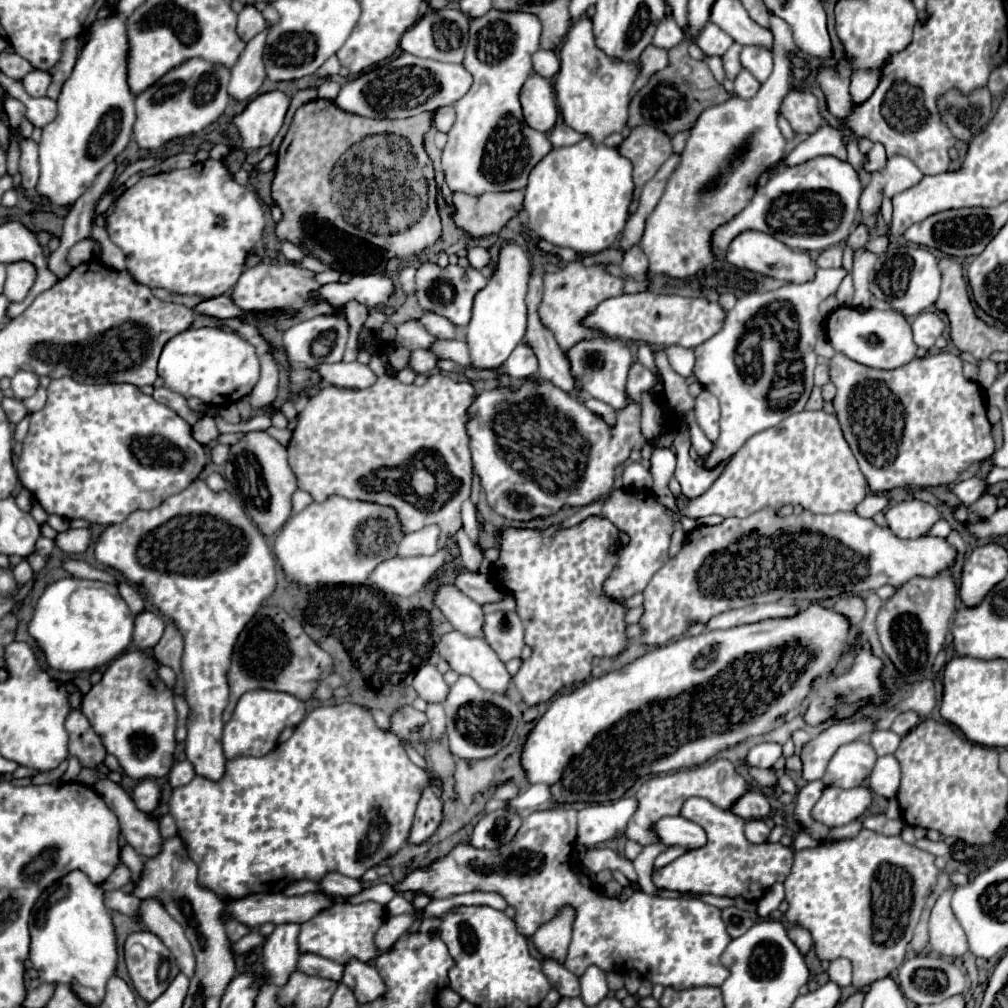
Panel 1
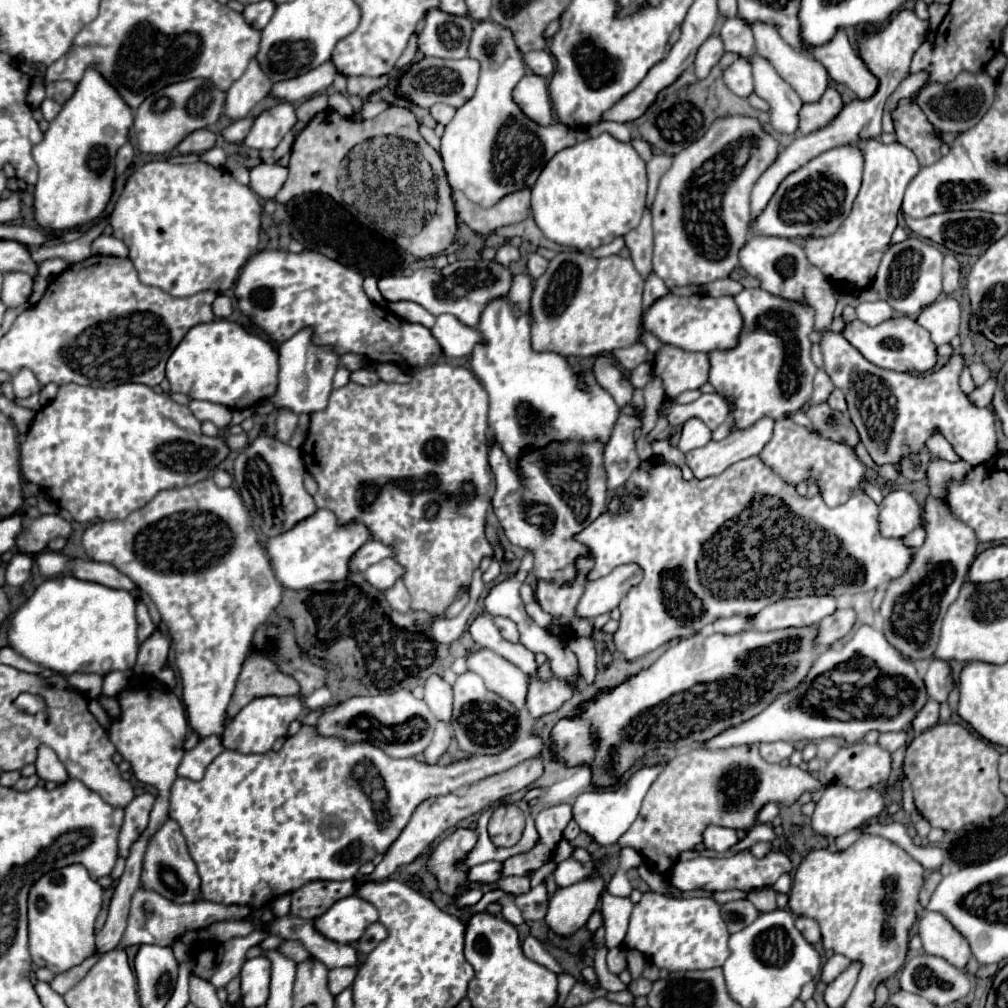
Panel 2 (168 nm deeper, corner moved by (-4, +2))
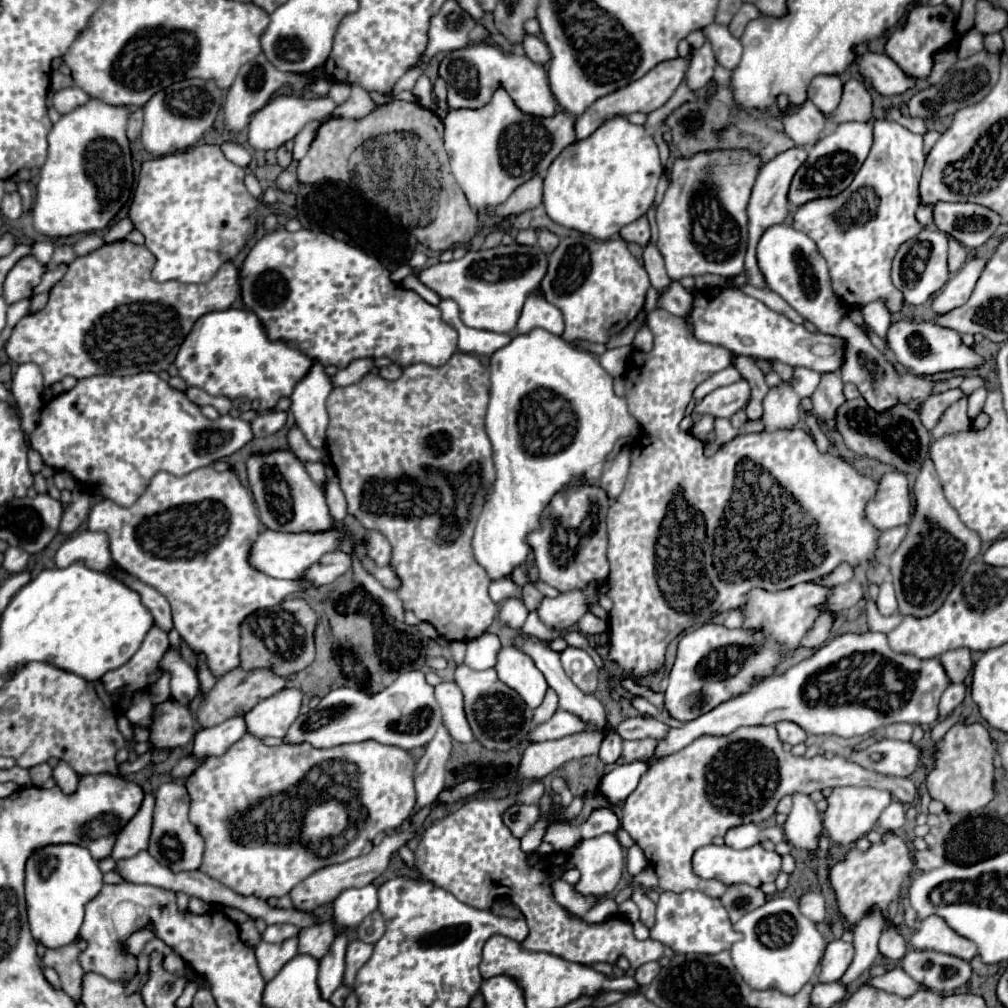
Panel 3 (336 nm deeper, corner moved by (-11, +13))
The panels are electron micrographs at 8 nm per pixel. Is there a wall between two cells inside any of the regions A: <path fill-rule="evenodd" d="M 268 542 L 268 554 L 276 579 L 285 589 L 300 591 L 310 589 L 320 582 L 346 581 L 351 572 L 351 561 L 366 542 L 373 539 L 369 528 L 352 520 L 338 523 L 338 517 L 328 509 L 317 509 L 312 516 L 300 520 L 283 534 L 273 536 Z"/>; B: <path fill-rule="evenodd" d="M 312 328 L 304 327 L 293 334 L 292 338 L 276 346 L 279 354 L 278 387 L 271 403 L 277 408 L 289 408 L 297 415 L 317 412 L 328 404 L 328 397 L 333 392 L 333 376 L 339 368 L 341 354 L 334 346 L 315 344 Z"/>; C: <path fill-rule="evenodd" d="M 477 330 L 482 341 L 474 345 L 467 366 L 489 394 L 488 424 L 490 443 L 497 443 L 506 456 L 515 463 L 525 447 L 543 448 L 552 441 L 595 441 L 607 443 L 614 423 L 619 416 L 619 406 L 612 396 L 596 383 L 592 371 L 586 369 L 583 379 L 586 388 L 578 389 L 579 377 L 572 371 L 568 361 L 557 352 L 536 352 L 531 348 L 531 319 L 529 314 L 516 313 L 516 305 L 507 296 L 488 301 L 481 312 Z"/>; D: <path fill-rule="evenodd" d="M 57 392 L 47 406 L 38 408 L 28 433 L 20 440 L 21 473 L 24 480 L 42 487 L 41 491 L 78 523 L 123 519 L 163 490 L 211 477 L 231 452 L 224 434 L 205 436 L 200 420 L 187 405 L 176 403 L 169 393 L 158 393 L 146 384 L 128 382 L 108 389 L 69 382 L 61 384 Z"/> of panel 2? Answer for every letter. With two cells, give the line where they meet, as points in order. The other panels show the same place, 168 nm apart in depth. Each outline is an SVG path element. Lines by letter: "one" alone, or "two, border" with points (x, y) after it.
A: one
B: one
C: one
D: one

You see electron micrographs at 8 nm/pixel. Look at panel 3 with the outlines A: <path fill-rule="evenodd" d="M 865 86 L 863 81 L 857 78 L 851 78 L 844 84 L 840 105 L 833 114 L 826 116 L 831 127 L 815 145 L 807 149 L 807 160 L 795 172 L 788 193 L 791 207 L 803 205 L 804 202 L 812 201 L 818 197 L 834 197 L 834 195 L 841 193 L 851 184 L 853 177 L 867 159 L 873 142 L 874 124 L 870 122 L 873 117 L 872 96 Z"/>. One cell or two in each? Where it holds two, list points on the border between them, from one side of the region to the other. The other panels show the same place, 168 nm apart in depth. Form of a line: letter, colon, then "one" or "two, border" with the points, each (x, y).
A: two, border (869, 122), (846, 120), (839, 121), (831, 126)

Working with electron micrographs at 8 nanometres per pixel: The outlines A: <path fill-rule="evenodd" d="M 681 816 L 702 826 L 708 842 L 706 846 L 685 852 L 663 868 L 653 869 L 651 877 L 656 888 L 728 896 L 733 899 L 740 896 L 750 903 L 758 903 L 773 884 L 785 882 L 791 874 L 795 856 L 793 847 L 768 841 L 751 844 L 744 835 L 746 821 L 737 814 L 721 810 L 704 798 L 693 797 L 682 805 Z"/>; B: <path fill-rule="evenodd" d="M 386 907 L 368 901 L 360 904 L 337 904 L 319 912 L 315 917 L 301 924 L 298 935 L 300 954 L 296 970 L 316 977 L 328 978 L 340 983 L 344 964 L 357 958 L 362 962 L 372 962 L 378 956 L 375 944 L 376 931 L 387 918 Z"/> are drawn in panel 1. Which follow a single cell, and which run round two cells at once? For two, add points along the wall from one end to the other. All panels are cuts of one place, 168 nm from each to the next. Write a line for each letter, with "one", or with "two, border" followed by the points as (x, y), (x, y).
A: one
B: two, border (300, 953), (315, 953), (343, 964)

